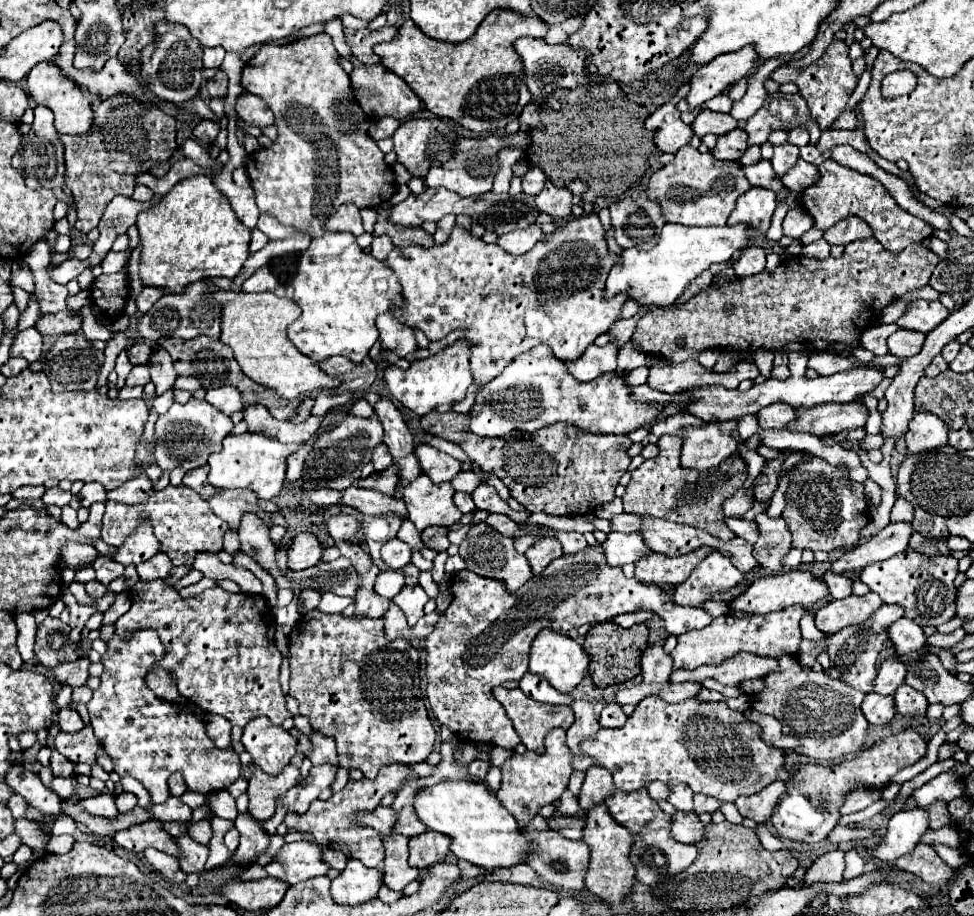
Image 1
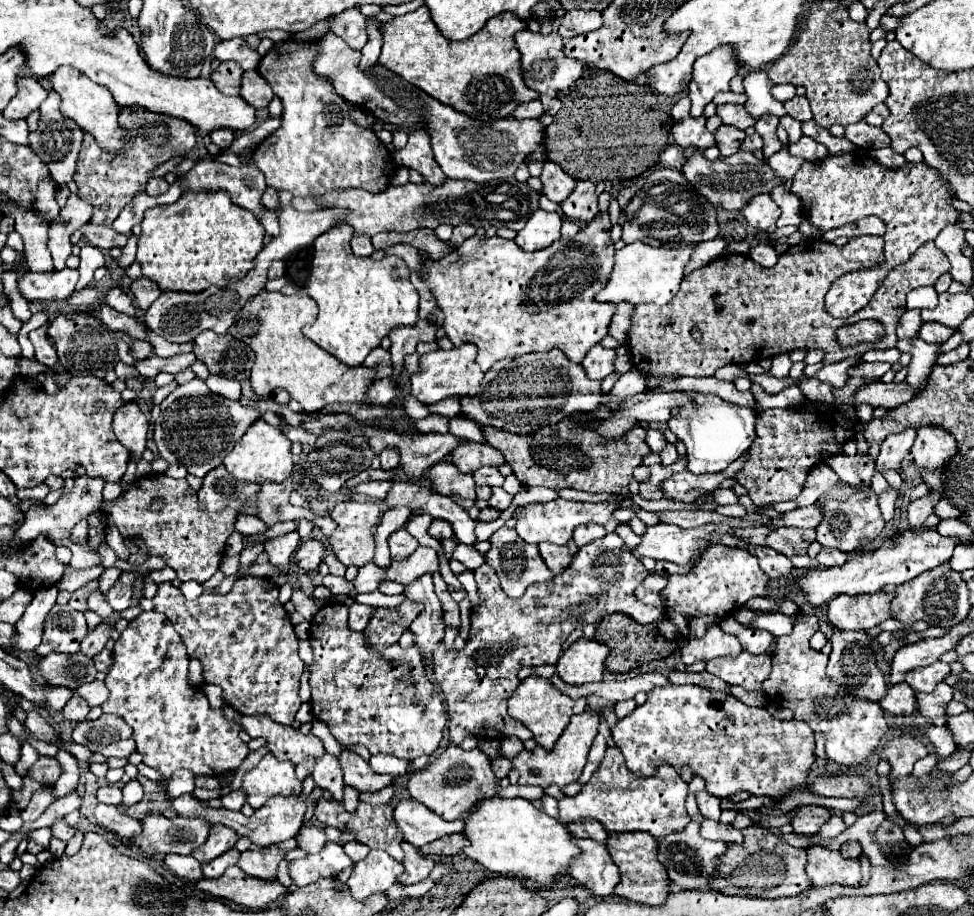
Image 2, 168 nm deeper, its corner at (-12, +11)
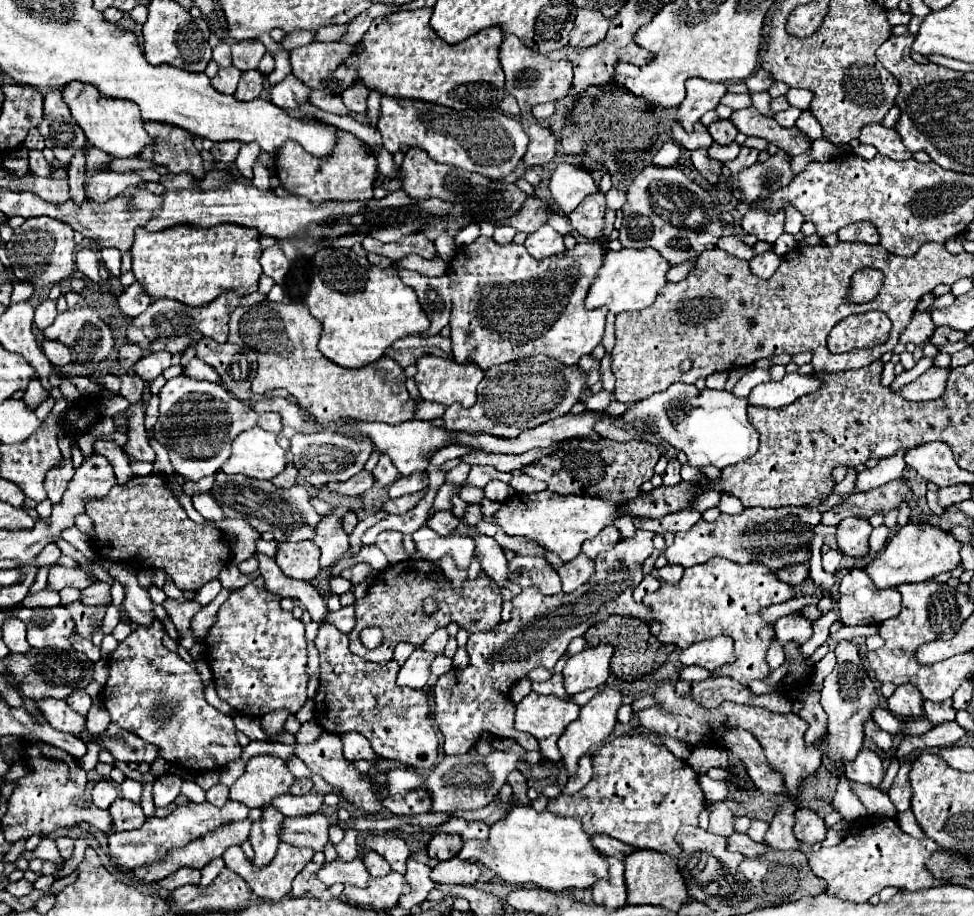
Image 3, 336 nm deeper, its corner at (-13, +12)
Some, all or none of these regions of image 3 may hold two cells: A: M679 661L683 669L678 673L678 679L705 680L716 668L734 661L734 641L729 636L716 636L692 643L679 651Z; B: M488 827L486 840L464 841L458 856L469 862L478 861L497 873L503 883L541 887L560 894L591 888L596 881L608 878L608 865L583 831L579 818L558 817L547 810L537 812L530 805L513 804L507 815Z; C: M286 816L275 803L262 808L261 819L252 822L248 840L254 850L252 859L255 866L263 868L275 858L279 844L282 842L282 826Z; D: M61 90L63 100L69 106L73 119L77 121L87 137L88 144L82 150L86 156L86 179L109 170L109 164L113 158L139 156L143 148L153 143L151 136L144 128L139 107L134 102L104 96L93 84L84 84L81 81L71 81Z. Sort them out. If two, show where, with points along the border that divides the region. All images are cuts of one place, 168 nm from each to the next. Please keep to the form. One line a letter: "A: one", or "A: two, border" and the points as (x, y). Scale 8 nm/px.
A: two, border (683, 666), (694, 664), (702, 666), (710, 672)
B: one
C: one
D: two, border (87, 144), (93, 144), (114, 157)

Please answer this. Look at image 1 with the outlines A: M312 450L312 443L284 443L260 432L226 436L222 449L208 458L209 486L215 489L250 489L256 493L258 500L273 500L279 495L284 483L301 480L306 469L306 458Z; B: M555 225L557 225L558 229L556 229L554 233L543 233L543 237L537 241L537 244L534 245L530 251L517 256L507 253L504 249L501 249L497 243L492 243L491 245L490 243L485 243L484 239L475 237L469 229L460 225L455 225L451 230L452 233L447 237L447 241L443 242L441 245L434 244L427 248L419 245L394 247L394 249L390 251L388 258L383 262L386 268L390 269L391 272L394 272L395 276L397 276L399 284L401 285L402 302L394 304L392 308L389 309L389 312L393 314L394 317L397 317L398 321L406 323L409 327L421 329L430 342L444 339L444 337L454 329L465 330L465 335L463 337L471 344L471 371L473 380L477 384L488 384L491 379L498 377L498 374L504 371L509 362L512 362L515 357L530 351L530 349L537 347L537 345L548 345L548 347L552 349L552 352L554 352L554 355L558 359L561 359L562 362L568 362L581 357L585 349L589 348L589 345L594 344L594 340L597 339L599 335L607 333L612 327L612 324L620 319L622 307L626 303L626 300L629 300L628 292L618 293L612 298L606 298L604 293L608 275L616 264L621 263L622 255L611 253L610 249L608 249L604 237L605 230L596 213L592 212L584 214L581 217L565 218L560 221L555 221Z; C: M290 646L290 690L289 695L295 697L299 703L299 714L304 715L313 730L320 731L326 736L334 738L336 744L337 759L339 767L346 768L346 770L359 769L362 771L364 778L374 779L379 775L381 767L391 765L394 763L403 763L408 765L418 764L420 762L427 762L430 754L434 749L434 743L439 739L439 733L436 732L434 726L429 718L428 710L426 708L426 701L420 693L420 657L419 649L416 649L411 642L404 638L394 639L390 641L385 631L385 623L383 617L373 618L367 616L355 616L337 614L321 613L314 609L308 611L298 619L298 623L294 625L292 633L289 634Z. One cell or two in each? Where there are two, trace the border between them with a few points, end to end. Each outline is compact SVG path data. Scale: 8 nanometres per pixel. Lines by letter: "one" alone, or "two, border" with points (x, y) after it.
A: two, border (301, 444), (286, 460), (285, 482)
B: one
C: one

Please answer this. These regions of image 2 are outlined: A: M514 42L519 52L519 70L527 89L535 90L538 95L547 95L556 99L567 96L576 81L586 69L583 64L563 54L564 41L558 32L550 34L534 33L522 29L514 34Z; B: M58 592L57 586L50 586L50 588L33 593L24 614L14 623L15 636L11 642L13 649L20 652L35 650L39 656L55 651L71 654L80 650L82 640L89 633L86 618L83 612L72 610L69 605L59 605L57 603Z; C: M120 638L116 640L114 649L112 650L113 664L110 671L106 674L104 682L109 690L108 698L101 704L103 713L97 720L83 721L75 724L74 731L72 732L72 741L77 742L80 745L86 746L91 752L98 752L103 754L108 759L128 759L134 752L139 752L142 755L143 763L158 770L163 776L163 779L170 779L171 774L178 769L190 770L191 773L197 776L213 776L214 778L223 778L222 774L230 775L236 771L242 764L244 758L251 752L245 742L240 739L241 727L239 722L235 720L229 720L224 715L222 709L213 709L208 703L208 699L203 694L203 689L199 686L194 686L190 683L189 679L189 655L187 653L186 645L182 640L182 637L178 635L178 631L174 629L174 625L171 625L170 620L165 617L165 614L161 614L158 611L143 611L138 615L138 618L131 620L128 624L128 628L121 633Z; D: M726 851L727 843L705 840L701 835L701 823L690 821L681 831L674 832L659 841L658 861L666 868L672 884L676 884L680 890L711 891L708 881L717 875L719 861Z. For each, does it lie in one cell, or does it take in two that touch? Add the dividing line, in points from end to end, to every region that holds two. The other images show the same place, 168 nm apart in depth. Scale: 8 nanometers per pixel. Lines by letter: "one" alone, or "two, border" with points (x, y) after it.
A: one
B: two, border (56, 602), (43, 619), (42, 636), (35, 649)
C: two, border (103, 713), (119, 716), (130, 727), (137, 751)
D: one

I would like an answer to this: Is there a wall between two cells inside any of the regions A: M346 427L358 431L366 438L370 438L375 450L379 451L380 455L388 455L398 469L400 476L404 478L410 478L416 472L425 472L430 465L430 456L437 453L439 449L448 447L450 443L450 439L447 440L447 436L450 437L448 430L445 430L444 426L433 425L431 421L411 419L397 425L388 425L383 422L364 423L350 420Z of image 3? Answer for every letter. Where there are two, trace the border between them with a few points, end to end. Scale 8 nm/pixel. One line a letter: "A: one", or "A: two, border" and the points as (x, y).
A: one

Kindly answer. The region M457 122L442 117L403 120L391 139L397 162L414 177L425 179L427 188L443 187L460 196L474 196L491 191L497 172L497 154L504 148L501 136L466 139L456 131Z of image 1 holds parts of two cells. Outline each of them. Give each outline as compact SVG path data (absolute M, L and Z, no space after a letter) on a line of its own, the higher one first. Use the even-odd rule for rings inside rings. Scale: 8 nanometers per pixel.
M422 117L403 120L391 139L397 162L401 163L414 177L425 178L432 166L441 166L454 158L458 138L462 135L456 131L457 122L442 117Z
M494 134L486 138L458 138L455 155L441 166L432 166L425 179L427 188L443 187L460 196L474 196L491 191L497 172L497 154L504 148L501 136Z

